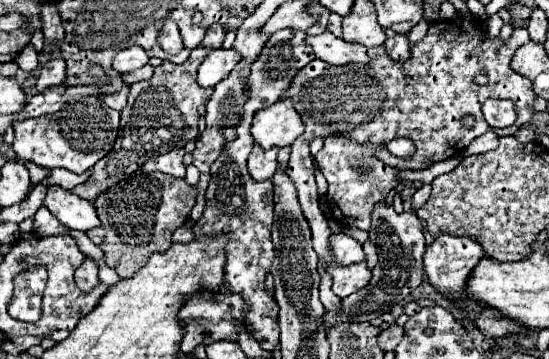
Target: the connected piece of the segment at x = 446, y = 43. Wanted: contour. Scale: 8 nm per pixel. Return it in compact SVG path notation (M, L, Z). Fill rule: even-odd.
M461 16L445 22L433 22L427 36L411 46L411 58L407 62L391 60L385 54L383 46L379 46L369 48L371 62L365 66L333 66L315 58L293 76L293 84L289 86L289 90L285 90L285 96L281 98L293 100L295 110L305 124L305 132L291 146L287 174L297 186L299 202L311 228L313 250L319 256L317 272L321 276L321 302L327 310L337 312L341 308L341 298L333 294L333 278L329 278L327 274L329 264L333 264L333 254L329 254L331 228L319 208L315 170L309 158L309 142L317 136L327 138L341 134L361 144L373 142L375 146L383 146L383 142L389 142L393 138L409 138L415 144L415 154L411 158L391 156L391 162L387 160L387 164L401 170L423 170L439 160L461 154L471 144L471 140L485 134L487 130L493 130L491 126L487 126L481 114L481 106L487 98L511 100L515 104L515 128L495 130L497 136L511 136L533 116L533 88L525 76L517 74L509 66L515 50L521 48L525 42L529 42L529 32L525 28L517 28L509 42L503 44L501 38L489 38L483 32L483 24L479 20L467 20L465 16ZM481 70L487 70L487 86L477 86L473 82L473 76ZM465 116L475 118L475 124L471 128L465 128L461 124L461 118Z

